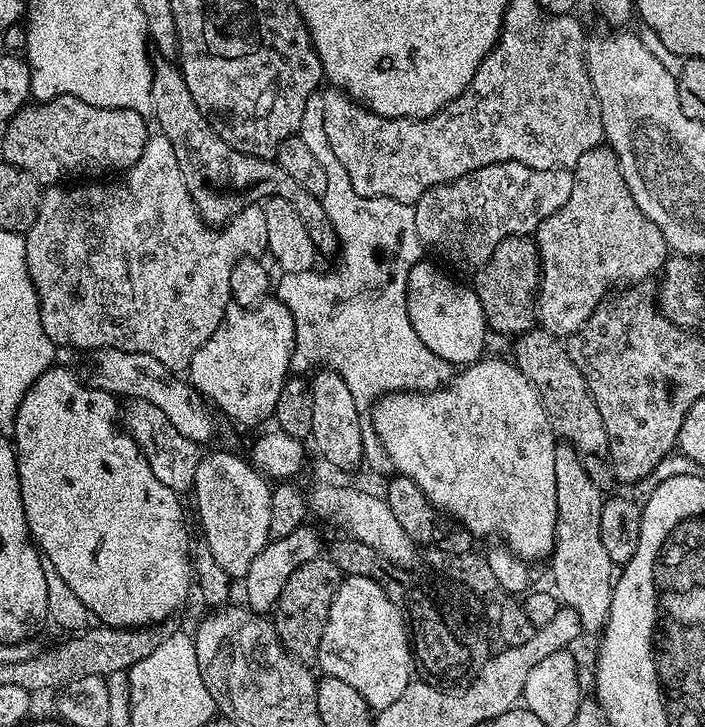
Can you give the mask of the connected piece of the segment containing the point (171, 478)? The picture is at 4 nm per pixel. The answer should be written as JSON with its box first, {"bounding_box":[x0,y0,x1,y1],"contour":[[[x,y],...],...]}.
{"bounding_box":[122,400,202,494],"contour":[[[128,400],[122,408],[122,428],[131,436],[133,442],[142,450],[150,470],[154,470],[154,478],[162,482],[171,492],[184,494],[191,489],[194,482],[194,474],[198,470],[198,462],[202,455],[201,445],[196,444],[190,438],[182,438],[178,430],[158,410],[158,406],[150,406],[145,400]]]}

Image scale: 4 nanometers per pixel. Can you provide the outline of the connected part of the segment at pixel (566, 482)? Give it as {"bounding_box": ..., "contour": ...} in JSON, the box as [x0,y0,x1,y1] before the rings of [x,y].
{"bounding_box":[552,442,614,633],"contour":[[[563,442],[557,443],[554,454],[554,476],[558,486],[558,522],[556,544],[552,547],[552,580],[554,591],[567,607],[573,608],[585,633],[603,633],[610,614],[614,587],[614,565],[602,546],[602,506],[605,497],[588,477],[576,451]]]}

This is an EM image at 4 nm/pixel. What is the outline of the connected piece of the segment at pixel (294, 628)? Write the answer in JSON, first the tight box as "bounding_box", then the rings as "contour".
{"bounding_box":[274,558,342,661],"contour":[[[327,558],[303,560],[286,578],[286,586],[274,609],[276,632],[284,644],[284,649],[297,660],[315,661],[318,646],[322,642],[322,630],[326,630],[326,618],[330,614],[330,602],[334,602],[334,594],[338,590],[342,573],[334,562]]]}

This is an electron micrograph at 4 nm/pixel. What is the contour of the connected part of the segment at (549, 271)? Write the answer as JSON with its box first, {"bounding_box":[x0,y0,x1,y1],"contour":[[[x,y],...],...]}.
{"bounding_box":[534,148,670,338],"contour":[[[591,148],[578,158],[575,172],[576,181],[571,181],[566,206],[550,214],[534,233],[540,251],[538,324],[561,338],[573,336],[615,289],[615,284],[635,286],[647,281],[647,276],[655,277],[670,258],[662,230],[638,210],[638,202],[634,202],[611,148]]]}

